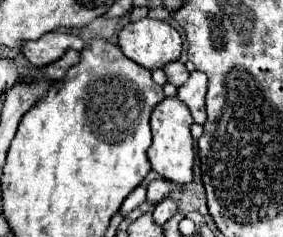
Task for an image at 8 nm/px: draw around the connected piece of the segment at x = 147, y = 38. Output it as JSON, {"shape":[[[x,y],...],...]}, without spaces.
{"shape":[[[145,17],[121,29],[119,47],[125,57],[153,71],[179,59],[183,39],[169,23]]]}

